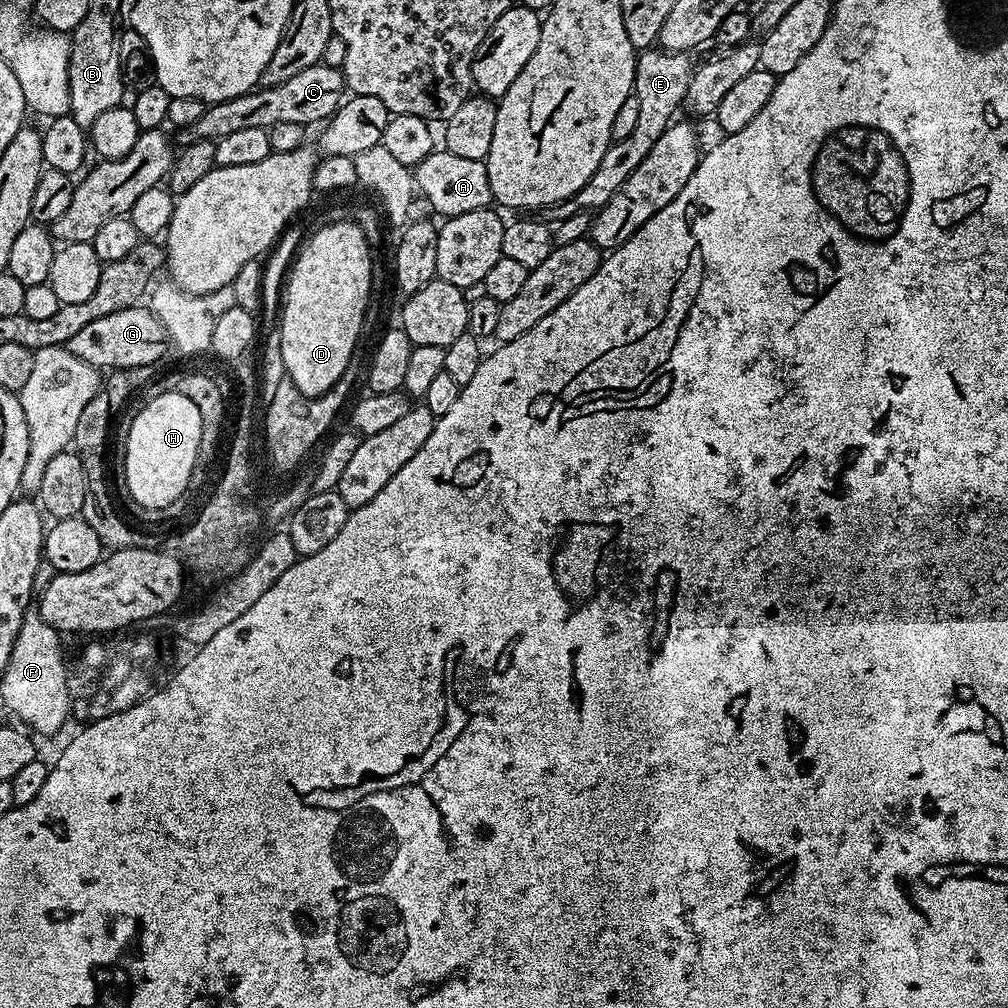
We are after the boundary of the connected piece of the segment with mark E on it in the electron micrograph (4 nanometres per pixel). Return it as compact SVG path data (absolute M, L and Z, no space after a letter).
M656 46L637 55L636 73L632 83L632 91L638 98L638 119L634 130L630 130L626 138L615 141L606 150L606 154L602 154L598 170L594 170L594 174L586 182L586 186L582 186L582 190L578 190L571 198L562 200L559 204L547 204L545 208L539 209L539 219L549 226L554 226L560 220L570 218L572 214L602 209L606 202L610 202L610 198L614 198L614 194L623 186L626 178L630 178L630 174L638 170L642 158L650 154L654 142L658 142L658 138L662 138L662 134L666 134L666 130L677 119L676 111L681 111L686 90L694 75L692 58L687 52L665 52Z

